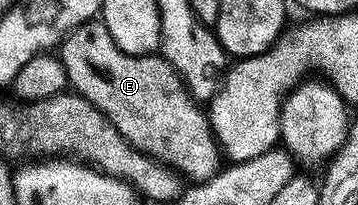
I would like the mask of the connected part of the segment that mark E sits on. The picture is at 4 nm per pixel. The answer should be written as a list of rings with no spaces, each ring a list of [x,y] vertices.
[[[97,17],[87,19],[64,38],[58,48],[58,58],[68,74],[68,87],[97,107],[131,147],[171,167],[193,184],[205,183],[222,170],[222,152],[212,135],[205,108],[189,95],[180,75],[164,60],[163,55],[127,55],[118,49],[118,45],[114,45],[103,18]]]

